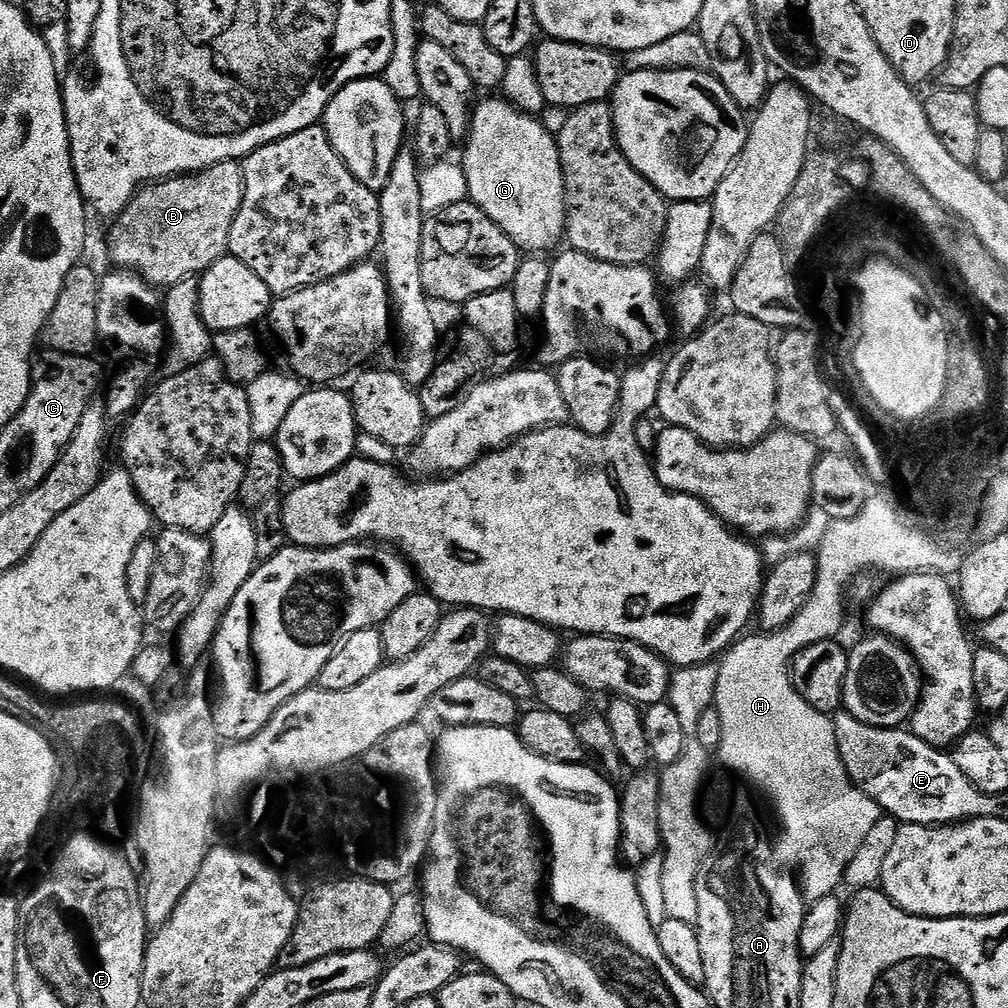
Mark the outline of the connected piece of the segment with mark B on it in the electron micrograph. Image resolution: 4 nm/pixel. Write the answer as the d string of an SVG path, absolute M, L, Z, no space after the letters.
M237 161L218 162L201 172L170 176L166 180L141 187L136 196L115 217L116 224L107 229L109 254L117 269L138 272L145 280L157 286L171 286L192 277L199 277L214 262L228 255L230 226L242 206L244 197L244 170Z

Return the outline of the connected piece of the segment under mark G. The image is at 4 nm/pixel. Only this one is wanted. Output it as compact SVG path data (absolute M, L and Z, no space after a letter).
M503 98L484 100L472 109L472 123L468 125L466 143L463 145L462 165L468 179L468 195L473 204L498 222L502 230L528 254L544 254L547 248L563 241L568 227L568 202L564 196L564 171L560 161L557 137L544 127L537 117L509 104Z

